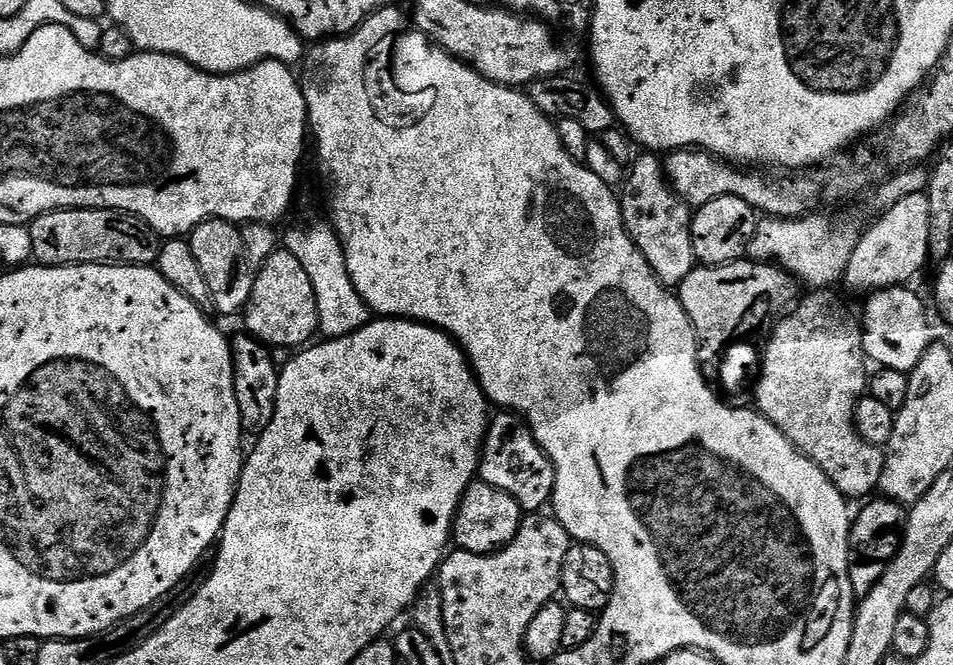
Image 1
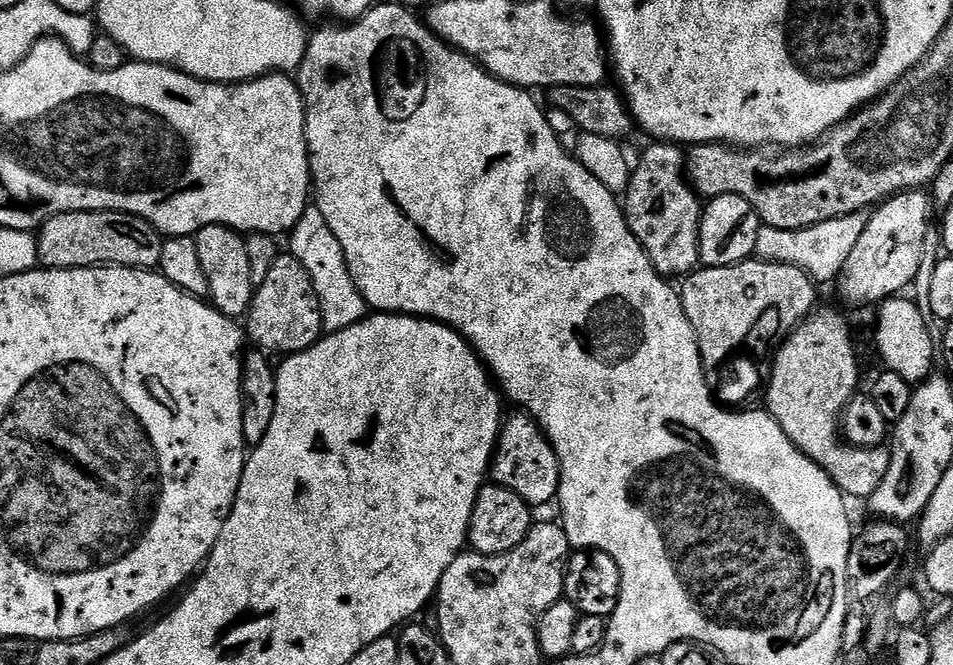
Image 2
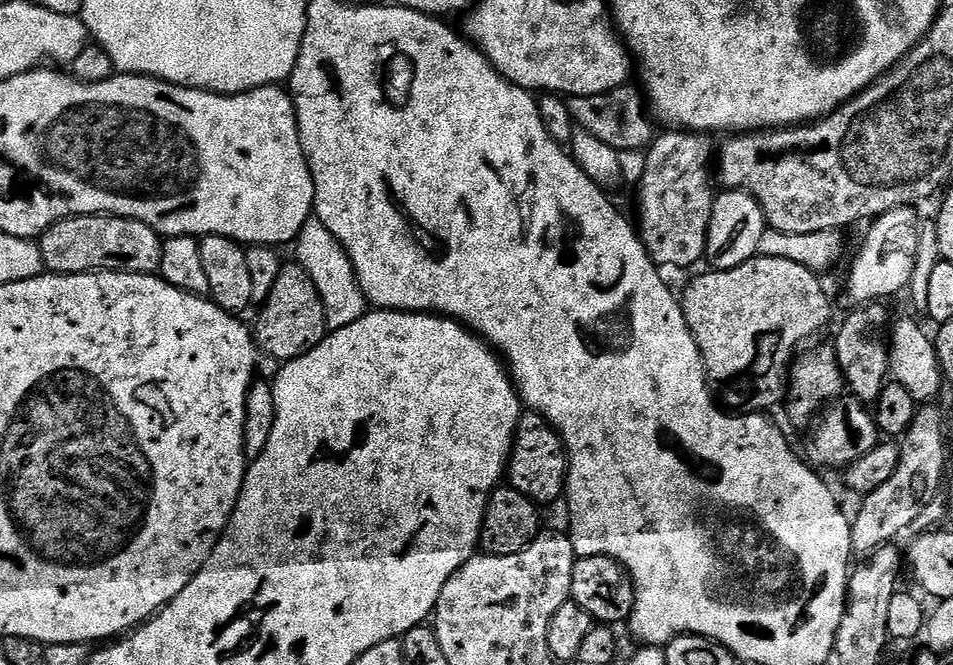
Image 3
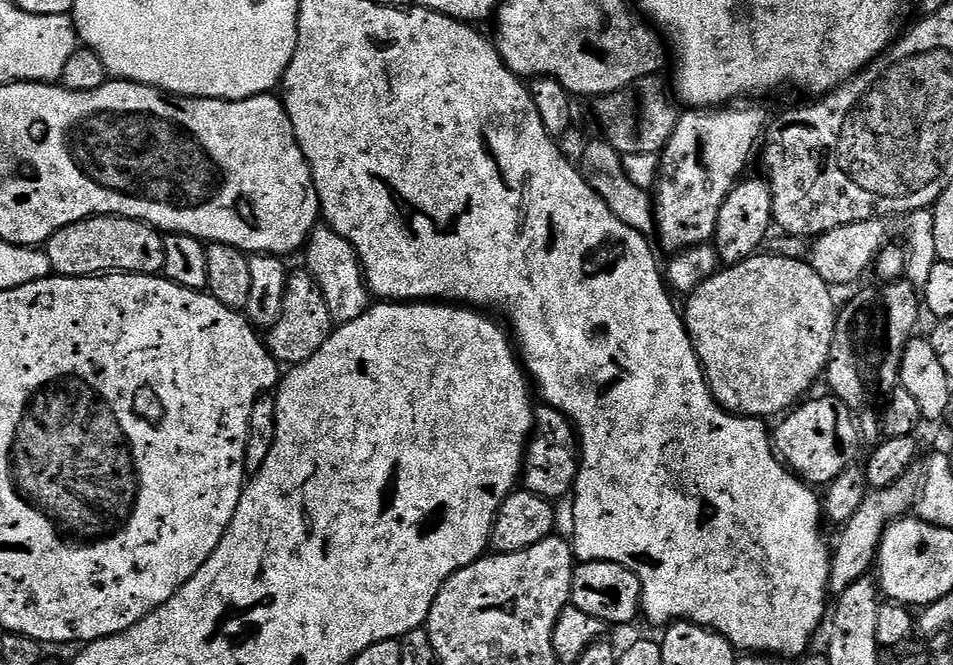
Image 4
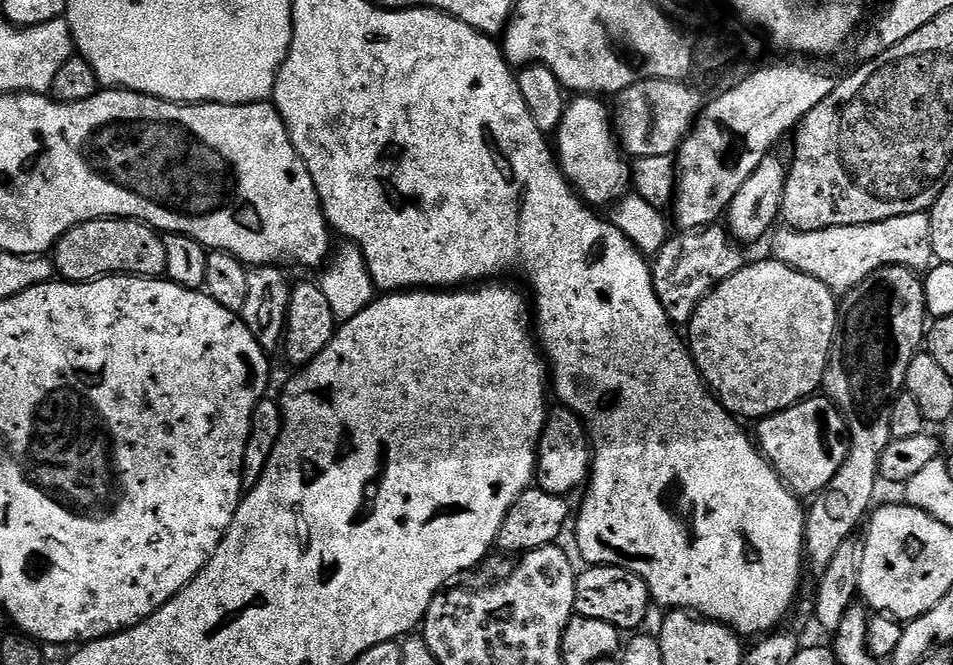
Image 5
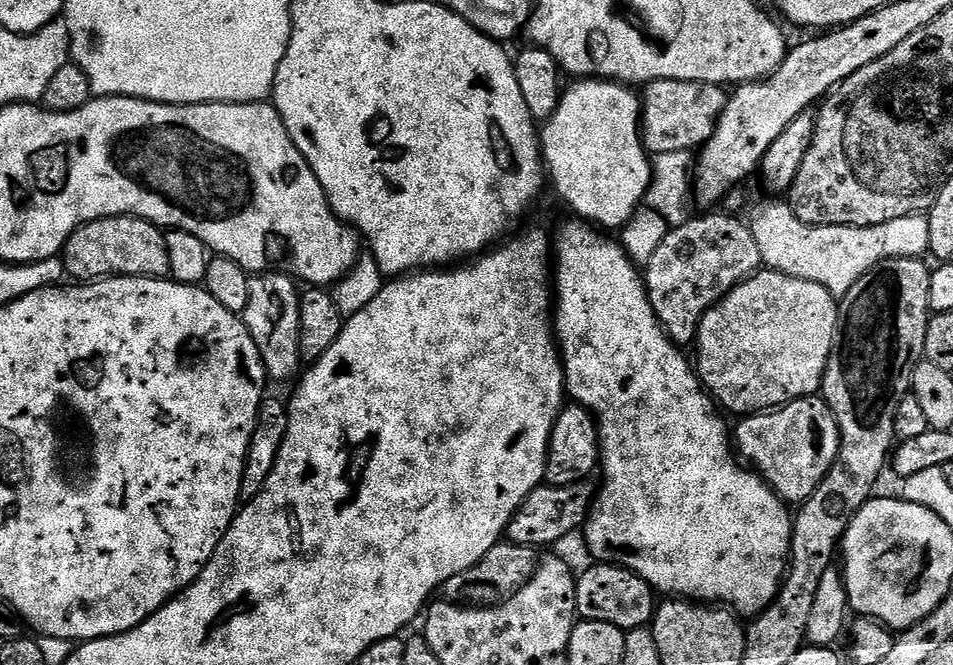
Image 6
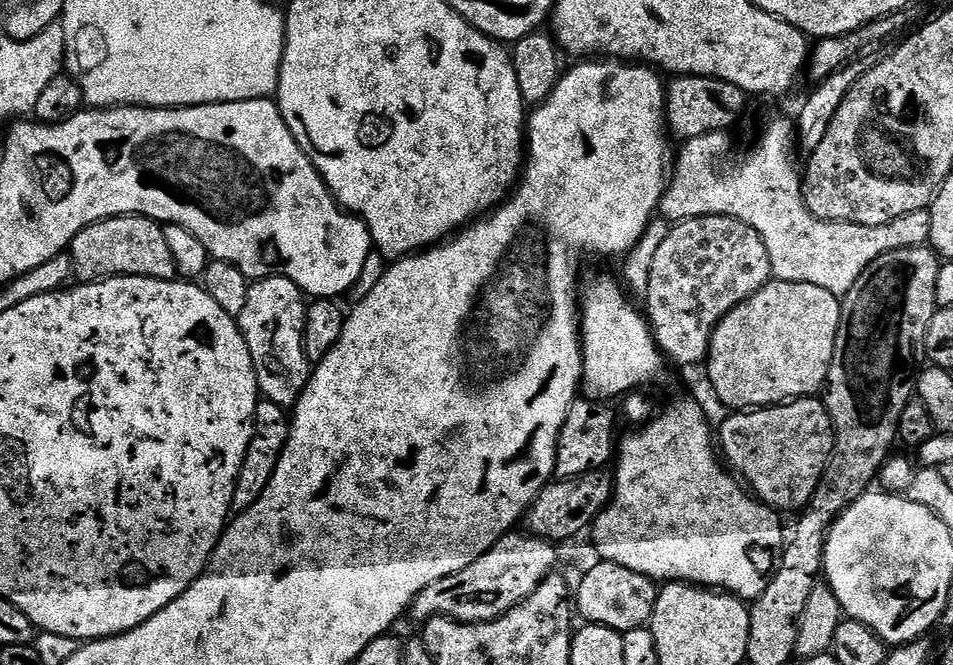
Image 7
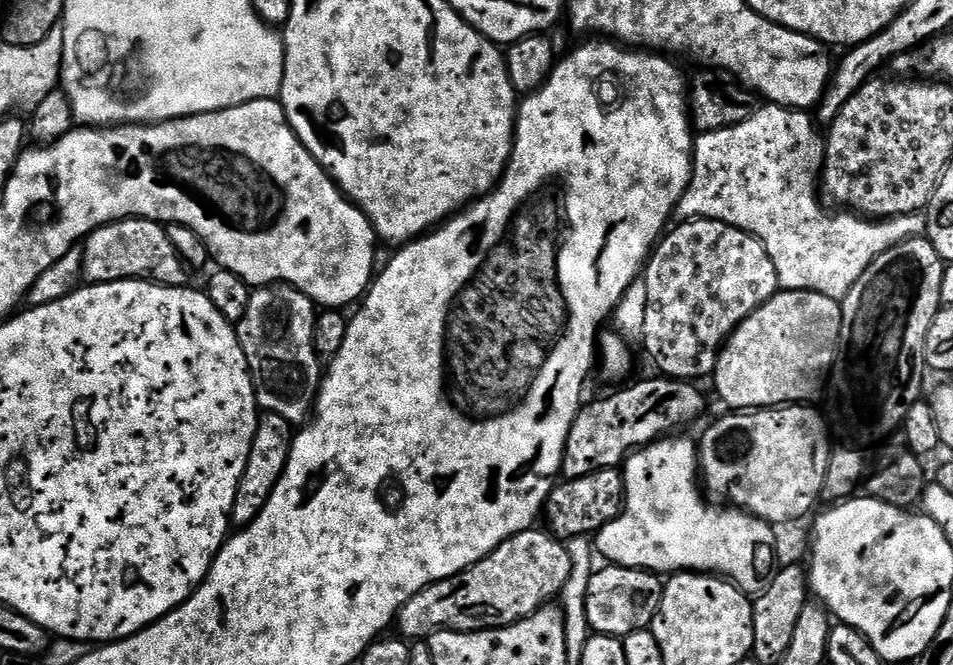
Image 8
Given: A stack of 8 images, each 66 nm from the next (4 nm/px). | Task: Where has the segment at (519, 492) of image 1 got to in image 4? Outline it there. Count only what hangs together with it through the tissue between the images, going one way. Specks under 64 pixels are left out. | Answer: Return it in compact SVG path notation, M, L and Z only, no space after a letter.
M541 403L532 414L532 434L528 438L528 451L524 453L522 469L523 487L542 498L559 502L575 489L579 469L580 441L571 420L557 408Z

